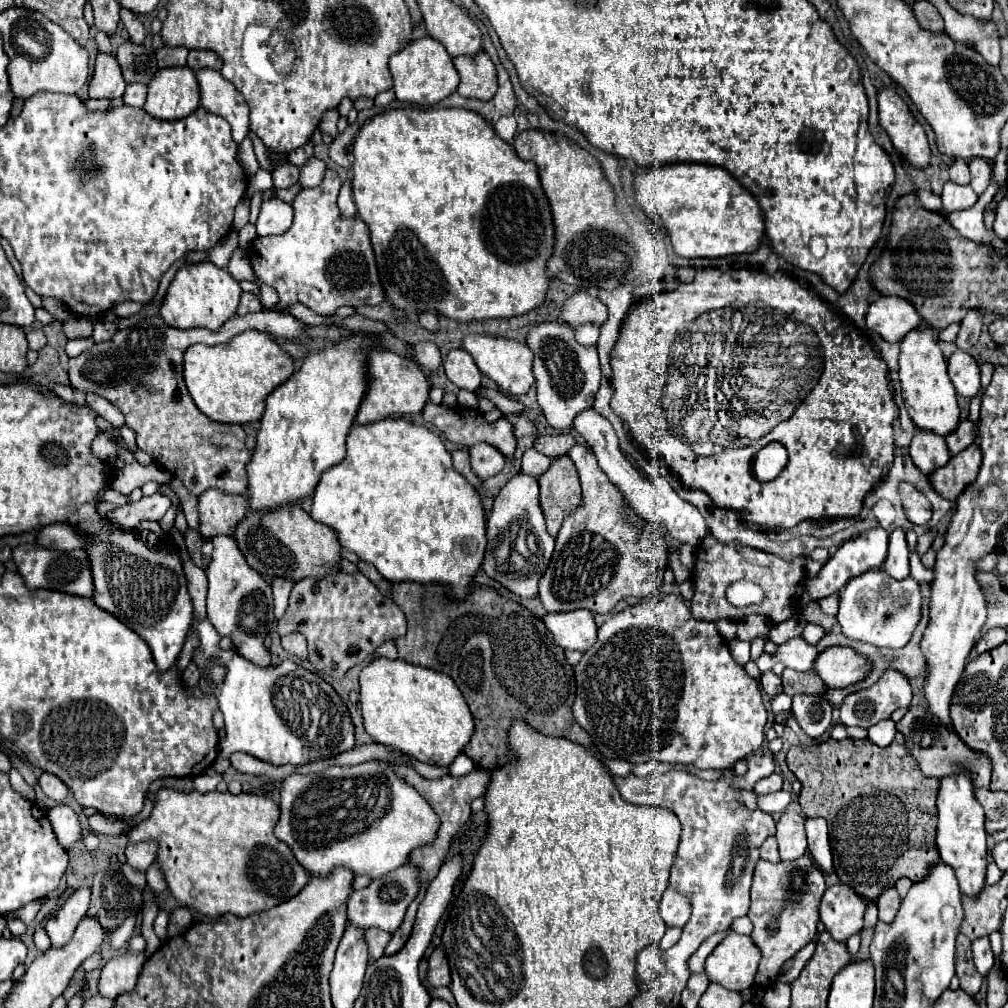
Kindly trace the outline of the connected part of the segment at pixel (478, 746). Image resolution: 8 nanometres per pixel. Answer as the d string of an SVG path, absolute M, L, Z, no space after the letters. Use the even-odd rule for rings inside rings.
M400 582L392 584L390 588L392 600L402 608L402 612L408 618L406 636L396 640L398 656L414 666L444 672L456 682L476 720L476 732L464 748L464 754L470 756L478 768L494 770L514 760L512 750L508 746L508 730L514 718L522 718L530 728L546 736L568 738L586 748L592 744L590 736L582 730L582 726L578 726L578 722L572 716L572 704L576 696L574 670L566 662L564 650L552 640L542 618L534 616L528 608L520 606L518 602L500 596L492 588L478 588L464 602L444 602L444 598L440 596L440 586L422 588L414 582ZM426 596L428 602L420 604Z

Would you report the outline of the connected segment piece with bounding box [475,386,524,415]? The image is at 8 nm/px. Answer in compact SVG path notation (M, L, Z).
M480 387L475 394L481 394L482 396L487 397L488 399L494 402L495 406L503 413L503 414L515 414L519 415L523 410L523 405L517 401L512 400L503 395L501 392L495 389Z

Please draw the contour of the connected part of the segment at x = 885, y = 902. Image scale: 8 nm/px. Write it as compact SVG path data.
M888 888L884 890L884 894L878 898L878 910L880 910L880 920L884 924L892 924L894 922L894 916L898 914L898 908L902 904L902 898L900 894L896 892L896 888Z

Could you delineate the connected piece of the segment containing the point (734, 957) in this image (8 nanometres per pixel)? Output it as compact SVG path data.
M728 932L706 960L706 974L712 982L742 992L754 984L760 952L750 936Z

